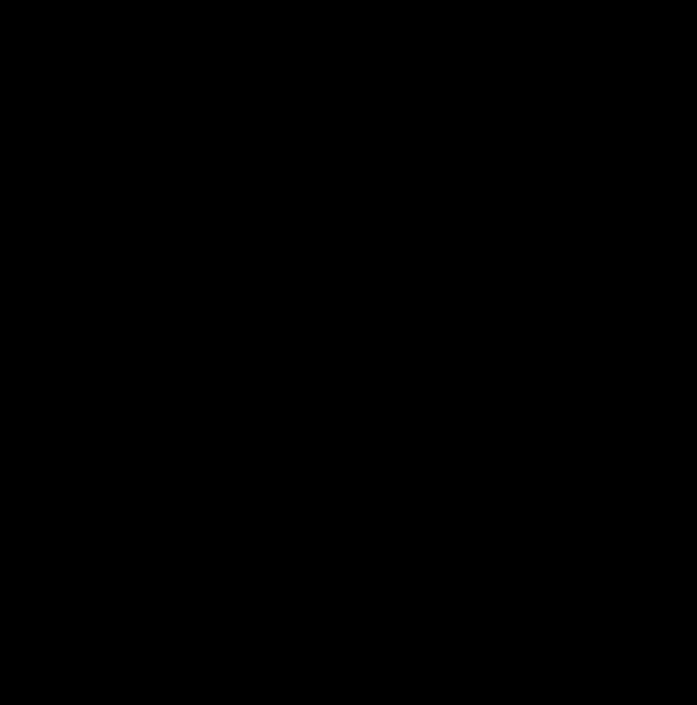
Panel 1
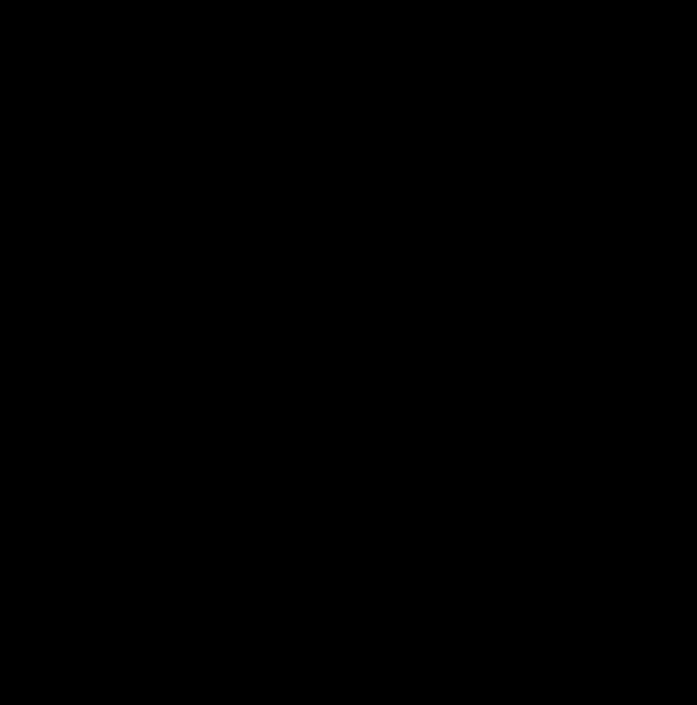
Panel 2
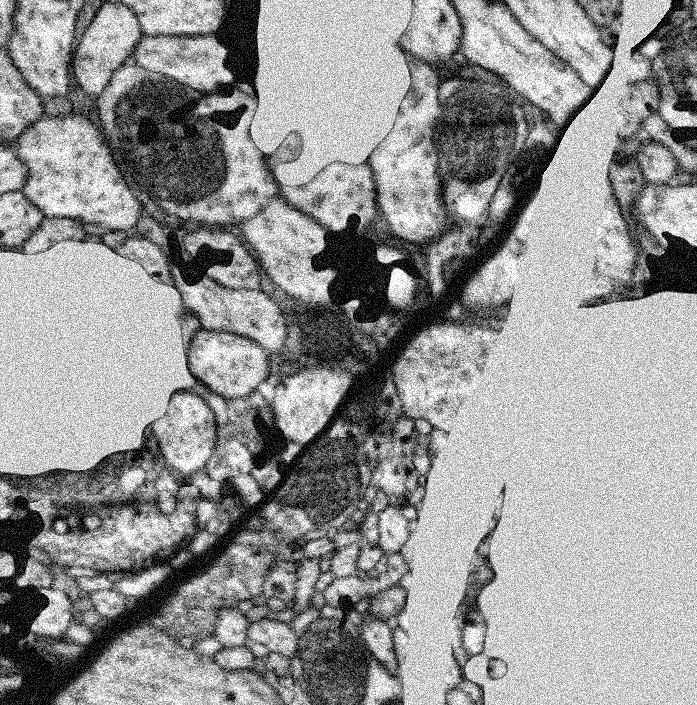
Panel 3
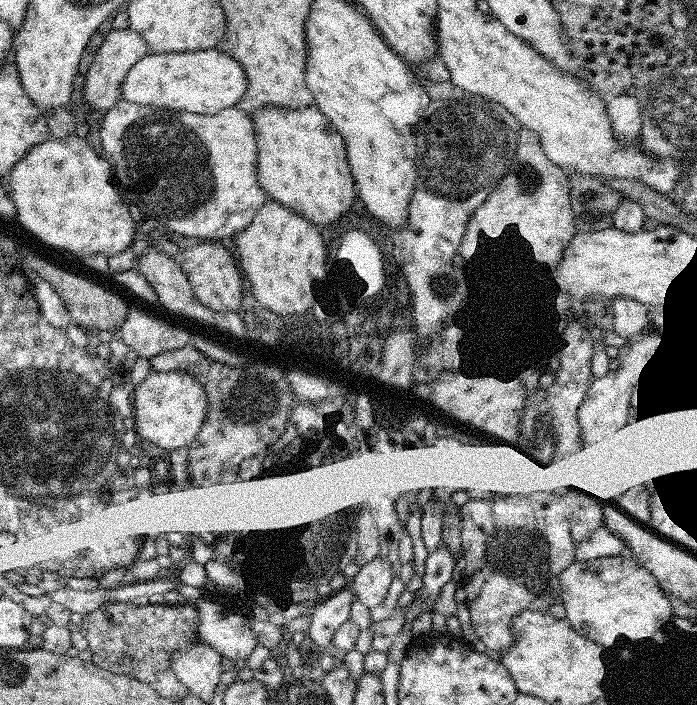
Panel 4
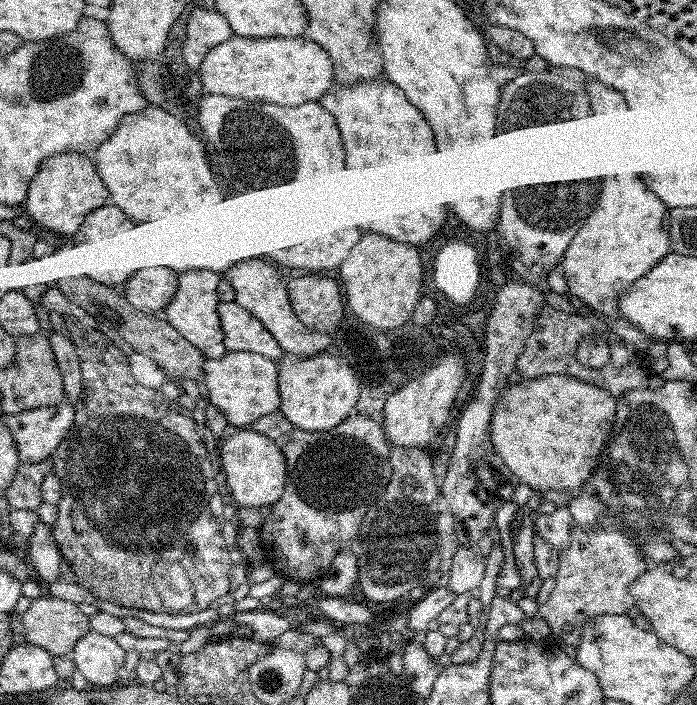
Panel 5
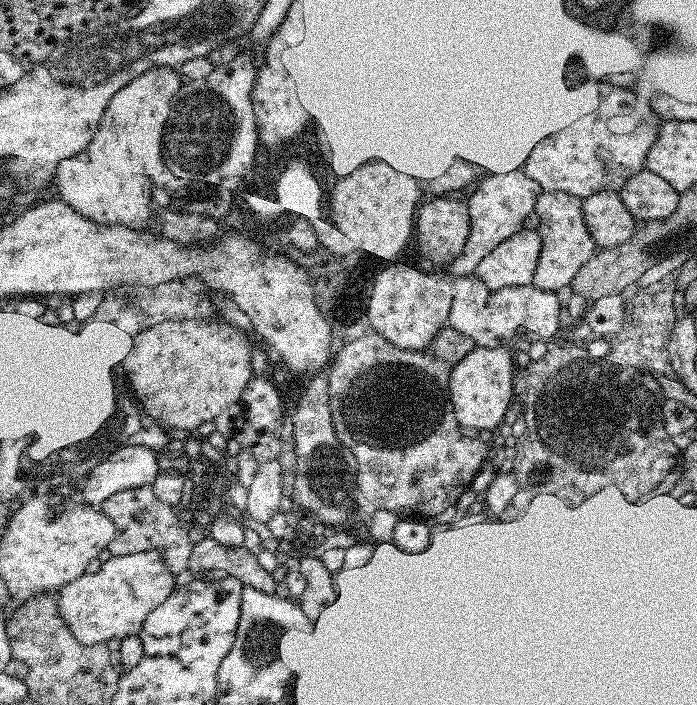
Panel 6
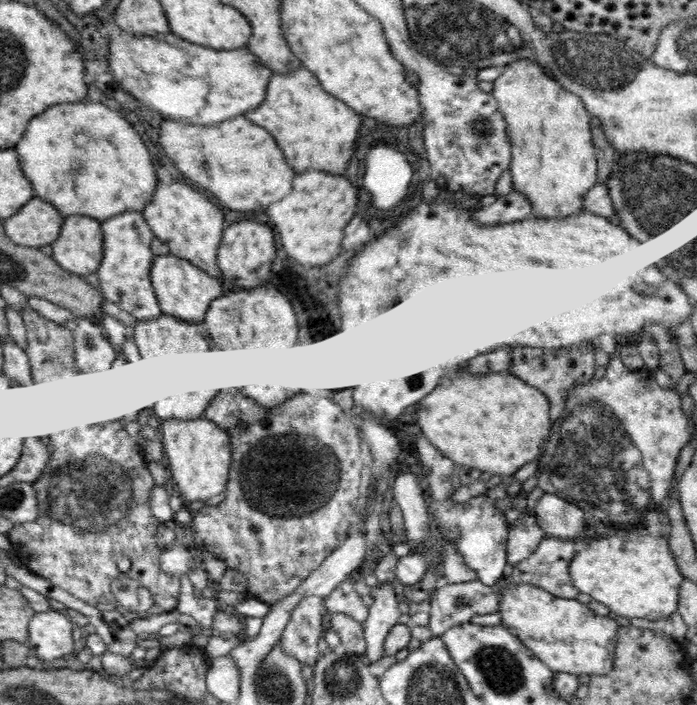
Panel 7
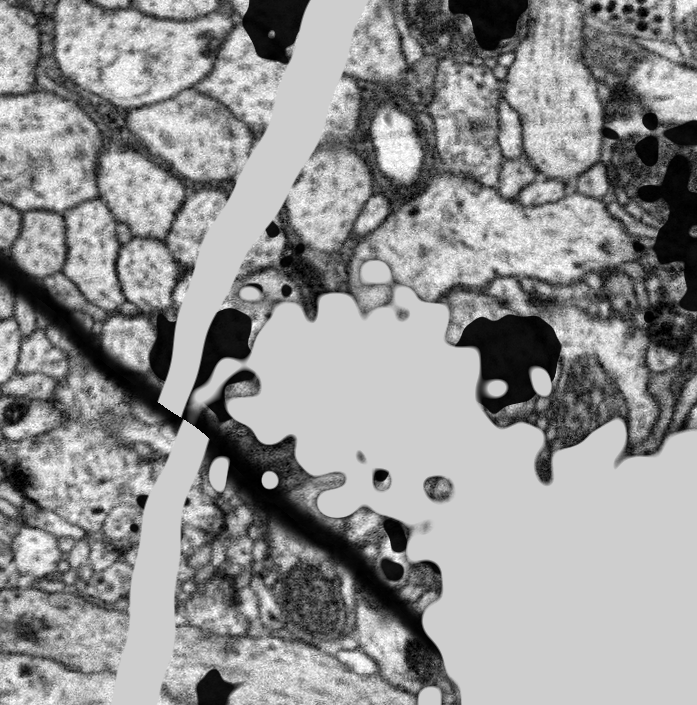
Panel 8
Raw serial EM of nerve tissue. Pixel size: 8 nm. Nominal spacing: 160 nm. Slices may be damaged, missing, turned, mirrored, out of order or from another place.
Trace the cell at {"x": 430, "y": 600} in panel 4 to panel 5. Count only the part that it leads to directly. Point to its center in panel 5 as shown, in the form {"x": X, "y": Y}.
{"x": 524, "y": 554}

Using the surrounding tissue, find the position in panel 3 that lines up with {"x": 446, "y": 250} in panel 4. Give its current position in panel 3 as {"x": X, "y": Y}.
{"x": 465, "y": 241}

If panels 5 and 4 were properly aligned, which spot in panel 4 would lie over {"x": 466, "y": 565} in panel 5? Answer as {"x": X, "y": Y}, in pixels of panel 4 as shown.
{"x": 383, "y": 551}

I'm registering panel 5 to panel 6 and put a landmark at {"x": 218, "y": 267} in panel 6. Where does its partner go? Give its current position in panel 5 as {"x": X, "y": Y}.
{"x": 503, "y": 319}

